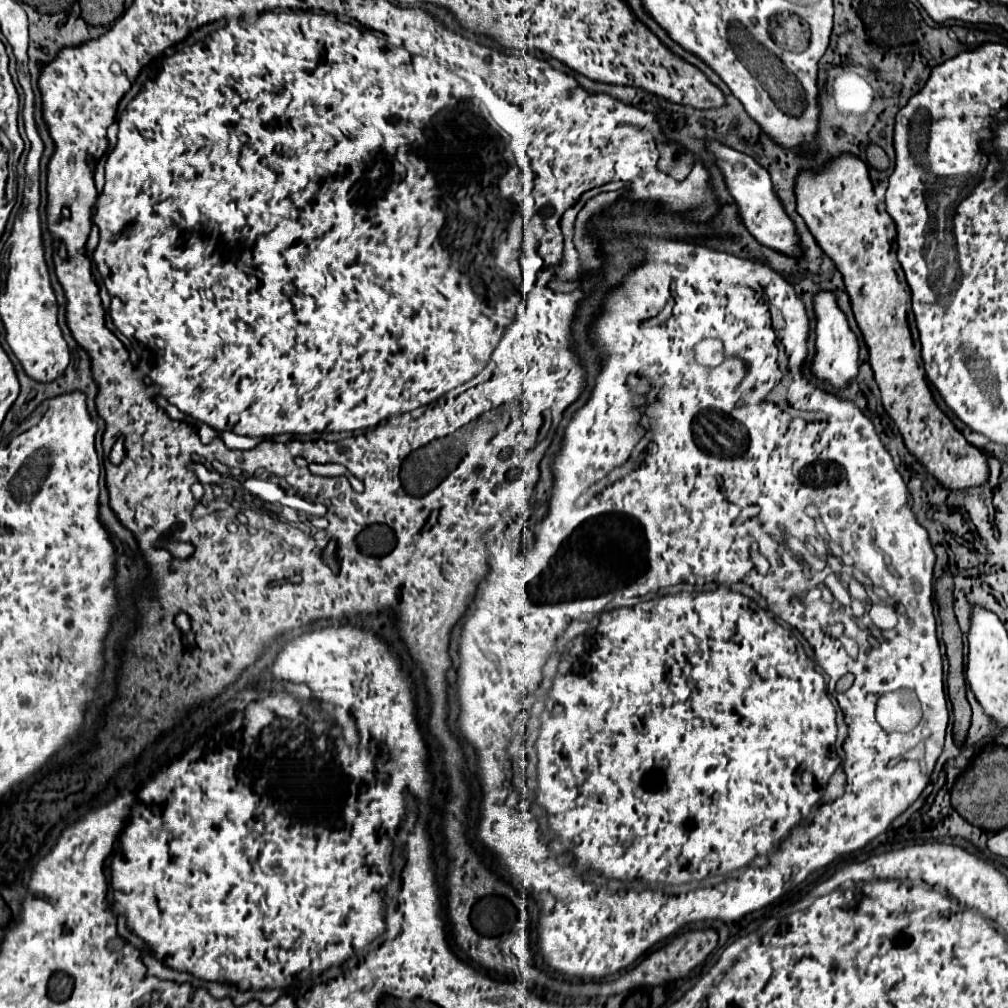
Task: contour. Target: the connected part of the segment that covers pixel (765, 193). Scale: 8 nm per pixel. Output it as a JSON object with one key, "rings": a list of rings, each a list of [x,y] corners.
{"rings":[[[717,141],[709,143],[709,151],[715,155],[717,165],[719,165],[719,169],[725,175],[727,189],[733,195],[737,207],[739,207],[739,215],[741,215],[747,231],[761,245],[765,245],[769,249],[775,249],[775,251],[779,251],[783,255],[789,255],[789,257],[797,257],[799,259],[803,255],[803,251],[801,251],[801,243],[799,243],[797,229],[795,229],[793,221],[789,219],[789,215],[783,211],[783,203],[775,195],[773,185],[771,185],[771,179],[767,175],[765,167],[761,167],[749,155],[743,155],[743,153],[735,151],[735,149],[727,147],[727,145],[721,145]]]}

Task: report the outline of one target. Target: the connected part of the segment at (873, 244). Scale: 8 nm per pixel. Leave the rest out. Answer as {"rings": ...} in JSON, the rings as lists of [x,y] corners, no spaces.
{"rings":[[[845,153],[845,155],[839,155],[835,161],[831,161],[827,165],[827,169],[817,175],[801,173],[799,183],[797,183],[797,213],[803,217],[805,225],[809,227],[811,235],[815,237],[817,245],[833,259],[833,263],[837,265],[837,269],[843,275],[857,325],[859,325],[863,339],[867,343],[867,349],[869,349],[869,363],[875,373],[875,381],[879,383],[885,411],[889,413],[891,419],[895,419],[907,449],[921,463],[925,463],[927,471],[933,477],[937,477],[945,489],[957,491],[957,489],[967,489],[967,487],[985,483],[989,477],[985,455],[977,447],[973,447],[965,441],[965,437],[933,401],[921,359],[919,331],[911,309],[911,290],[896,254],[889,251],[894,240],[892,237],[895,237],[896,233],[889,233],[887,230],[890,217],[888,213],[881,214],[877,211],[877,203],[873,197],[873,185],[869,181],[869,167],[859,157]]]}

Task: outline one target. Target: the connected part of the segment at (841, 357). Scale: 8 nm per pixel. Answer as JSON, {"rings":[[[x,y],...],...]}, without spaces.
{"rings":[[[817,293],[815,295],[815,315],[817,315],[817,355],[813,359],[813,373],[815,377],[823,377],[827,379],[831,385],[835,387],[847,387],[847,383],[855,377],[857,369],[857,359],[859,359],[859,345],[857,345],[857,337],[855,333],[849,329],[849,323],[843,315],[843,311],[839,311],[837,303],[835,303],[835,295],[827,295],[825,293]]]}

